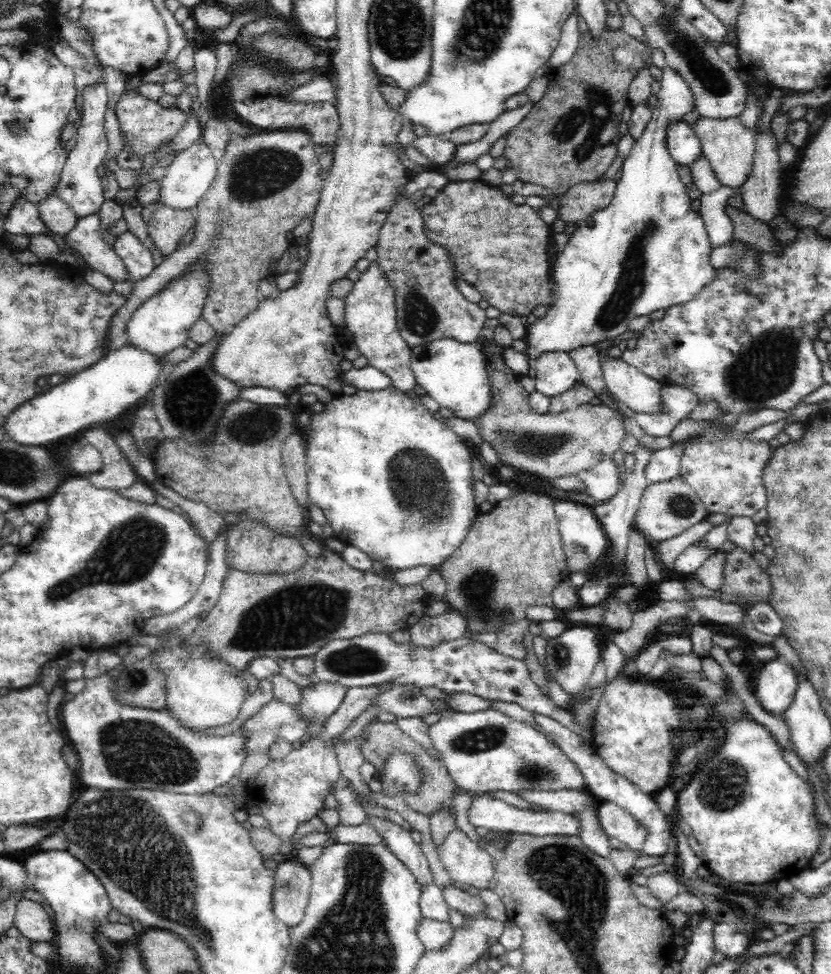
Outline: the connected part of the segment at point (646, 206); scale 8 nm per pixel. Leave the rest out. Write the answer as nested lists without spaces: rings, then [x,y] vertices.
[[[663,69],[662,89],[657,95],[658,106],[654,108],[650,123],[642,137],[635,142],[631,154],[626,158],[615,188],[611,203],[604,209],[594,212],[586,220],[579,221],[577,230],[569,236],[568,246],[558,254],[554,262],[554,304],[546,318],[538,320],[534,326],[527,327],[524,342],[529,364],[533,365],[542,354],[554,352],[570,353],[583,346],[594,345],[602,340],[611,340],[625,333],[632,318],[648,316],[654,310],[664,310],[677,304],[692,300],[708,283],[716,278],[715,268],[710,266],[710,245],[707,234],[696,234],[696,224],[703,224],[700,218],[684,218],[692,208],[686,185],[676,172],[676,162],[667,148],[667,128],[677,119],[683,119],[686,112],[695,109],[693,94],[689,85],[675,69]]]

